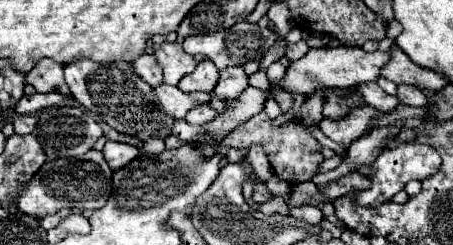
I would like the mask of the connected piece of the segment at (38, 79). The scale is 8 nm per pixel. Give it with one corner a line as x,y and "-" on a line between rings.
50,59
38,61
36,67
24,77
24,83
32,85
38,93
58,91
62,95
70,95
68,85
64,81
64,69
62,69
62,65
50,61

